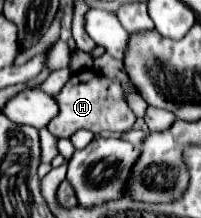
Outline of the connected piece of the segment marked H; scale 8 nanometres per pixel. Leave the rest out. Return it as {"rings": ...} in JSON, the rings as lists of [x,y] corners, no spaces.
{"rings":[[[84,70],[72,74],[70,80],[64,84],[64,88],[56,94],[56,104],[60,112],[48,124],[48,130],[60,138],[70,138],[76,130],[82,128],[92,130],[94,134],[100,134],[102,130],[122,134],[130,130],[136,122],[136,116],[132,114],[132,110],[124,100],[124,88],[96,70]]]}

